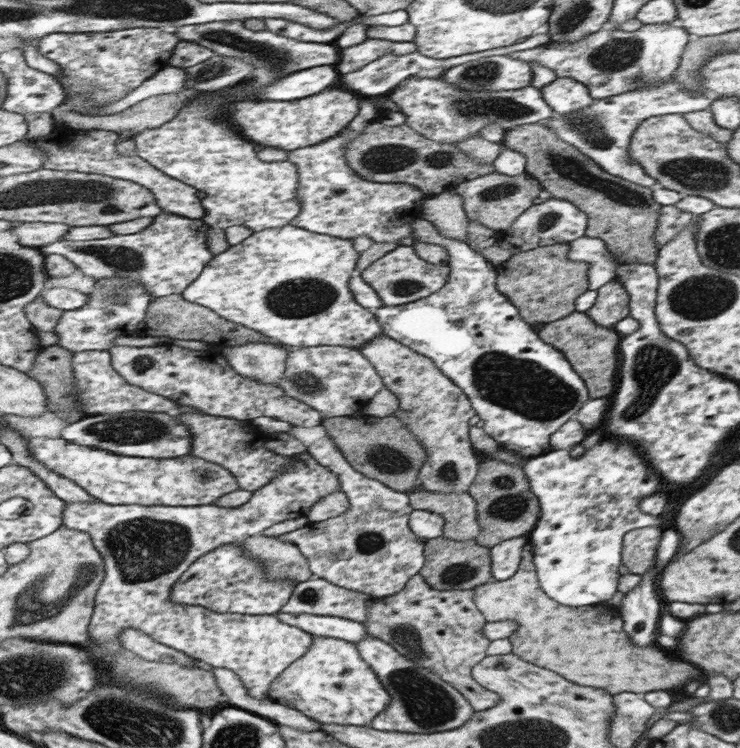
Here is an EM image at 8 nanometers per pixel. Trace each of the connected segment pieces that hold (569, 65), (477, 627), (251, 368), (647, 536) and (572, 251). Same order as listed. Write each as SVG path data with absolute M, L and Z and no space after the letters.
M677 19L670 23L643 24L632 32L623 28L600 29L574 44L548 42L507 55L530 64L540 63L551 68L558 77L573 78L588 88L593 99L600 100L672 80L672 72L679 68L690 38Z
M418 574L396 595L375 599L368 608L364 627L370 636L386 641L408 659L415 660L416 664L438 673L467 697L475 712L480 712L496 706L500 695L485 689L472 676L476 664L486 658L486 649L491 641L484 636L487 622L474 604L473 595L473 589L434 589Z
M249 343L238 348L226 348L226 360L238 374L274 384L287 370L288 352L282 344Z
M656 526L635 528L623 538L623 565L632 574L646 574L657 564L658 548L663 529Z
M587 234L572 241L568 249L568 257L574 262L590 264L588 269L588 291L598 291L616 278L616 264L610 260L608 248L604 240L589 237Z

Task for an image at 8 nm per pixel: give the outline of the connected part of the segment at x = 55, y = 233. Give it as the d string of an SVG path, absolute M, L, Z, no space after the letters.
M33 222L20 223L13 228L13 232L19 237L23 247L41 249L66 238L70 229L72 229L70 224L60 222Z

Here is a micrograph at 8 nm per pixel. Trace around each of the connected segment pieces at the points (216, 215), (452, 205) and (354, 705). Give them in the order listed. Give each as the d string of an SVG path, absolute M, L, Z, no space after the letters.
M213 93L189 98L176 119L160 128L148 129L134 135L137 154L170 176L198 188L198 192L206 193L206 196L202 198L206 213L201 219L209 227L226 230L230 226L244 226L253 232L284 227L290 224L302 210L302 205L296 195L298 166L288 160L272 162L260 159L256 152L255 142L242 136L240 131L236 131L234 124L228 122L226 109L224 109L226 103L226 99Z
M453 189L431 195L421 207L423 217L428 219L442 236L460 240L468 240L468 218L463 209L463 198Z
M316 637L310 649L270 684L268 697L305 713L319 723L369 726L392 702L375 670L360 656L356 644L336 637Z

